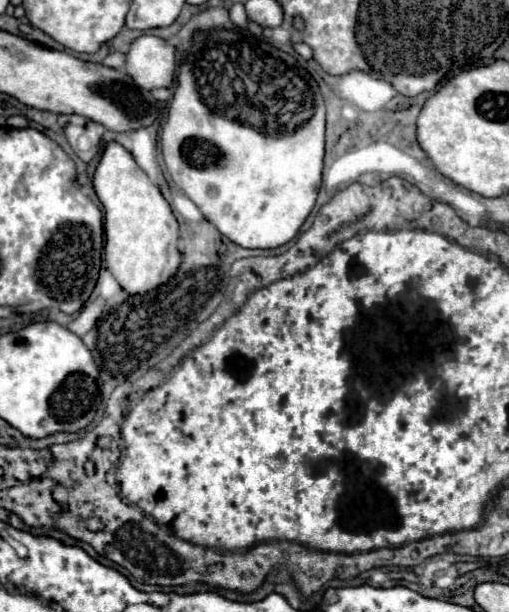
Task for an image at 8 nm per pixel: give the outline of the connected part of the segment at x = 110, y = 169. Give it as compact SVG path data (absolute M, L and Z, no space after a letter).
M109 143L97 165L93 185L105 209L105 247L102 267L113 273L117 283L129 295L145 295L167 283L181 265L177 249L179 223L145 171L135 163L133 155L119 143Z

